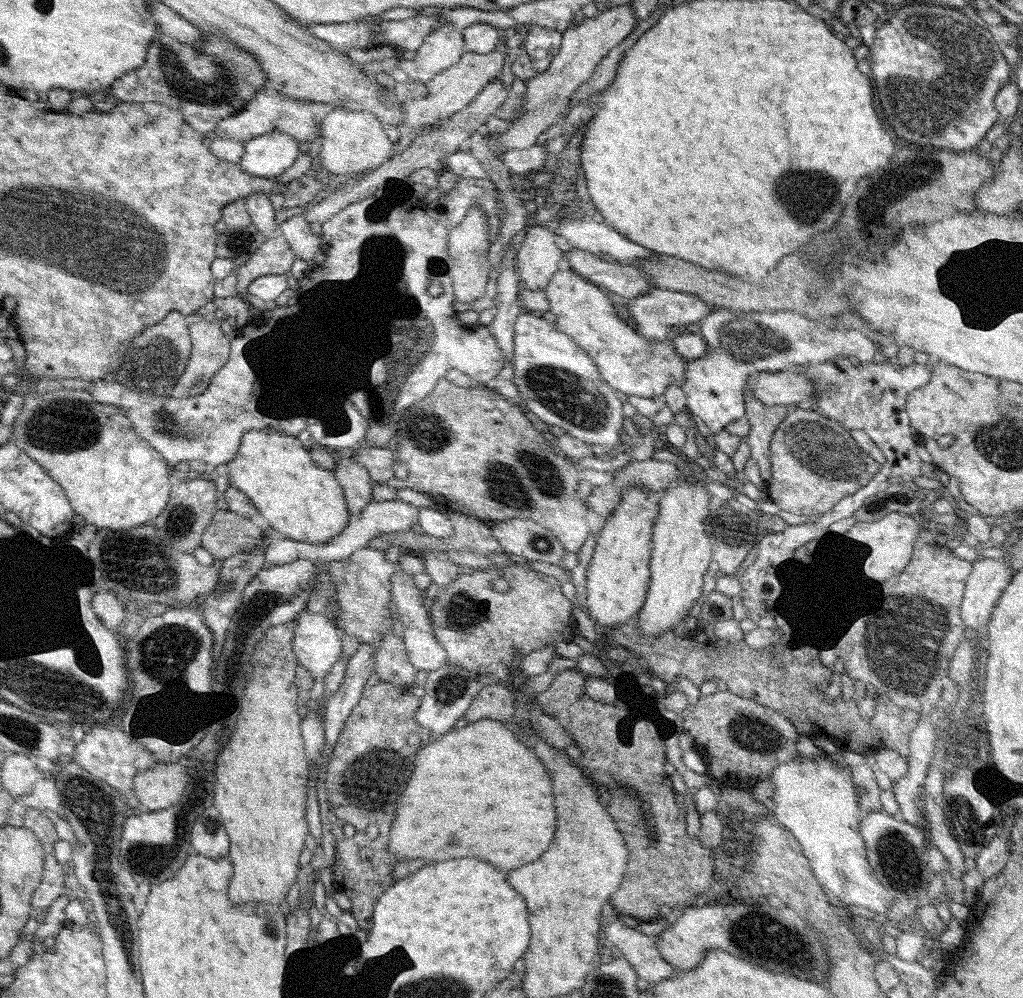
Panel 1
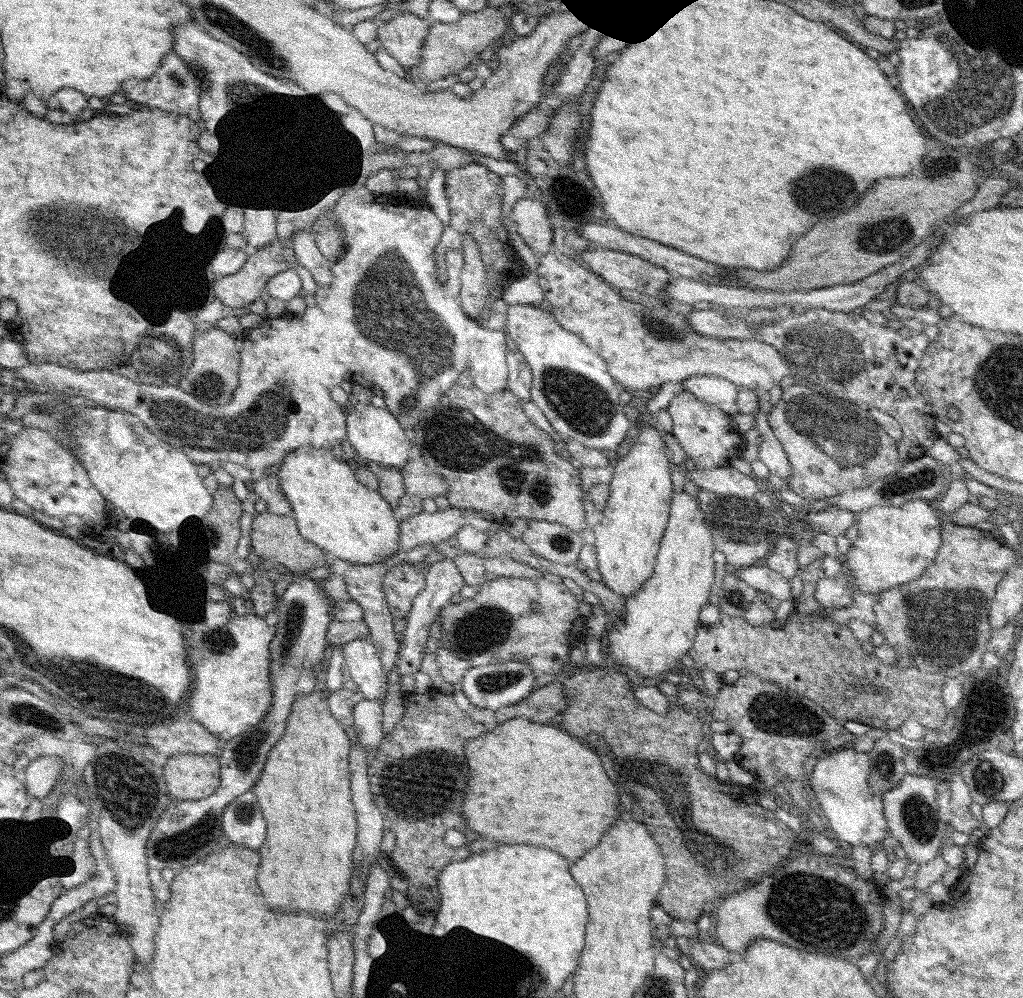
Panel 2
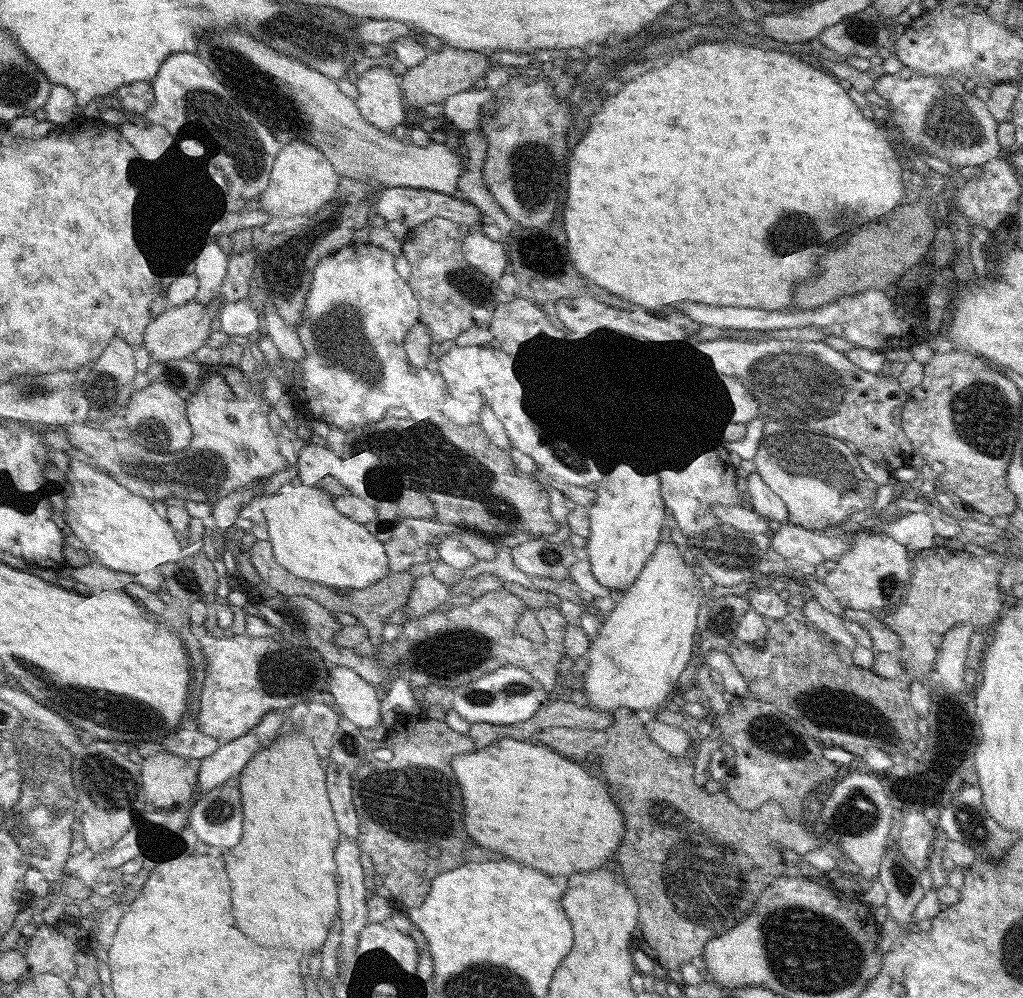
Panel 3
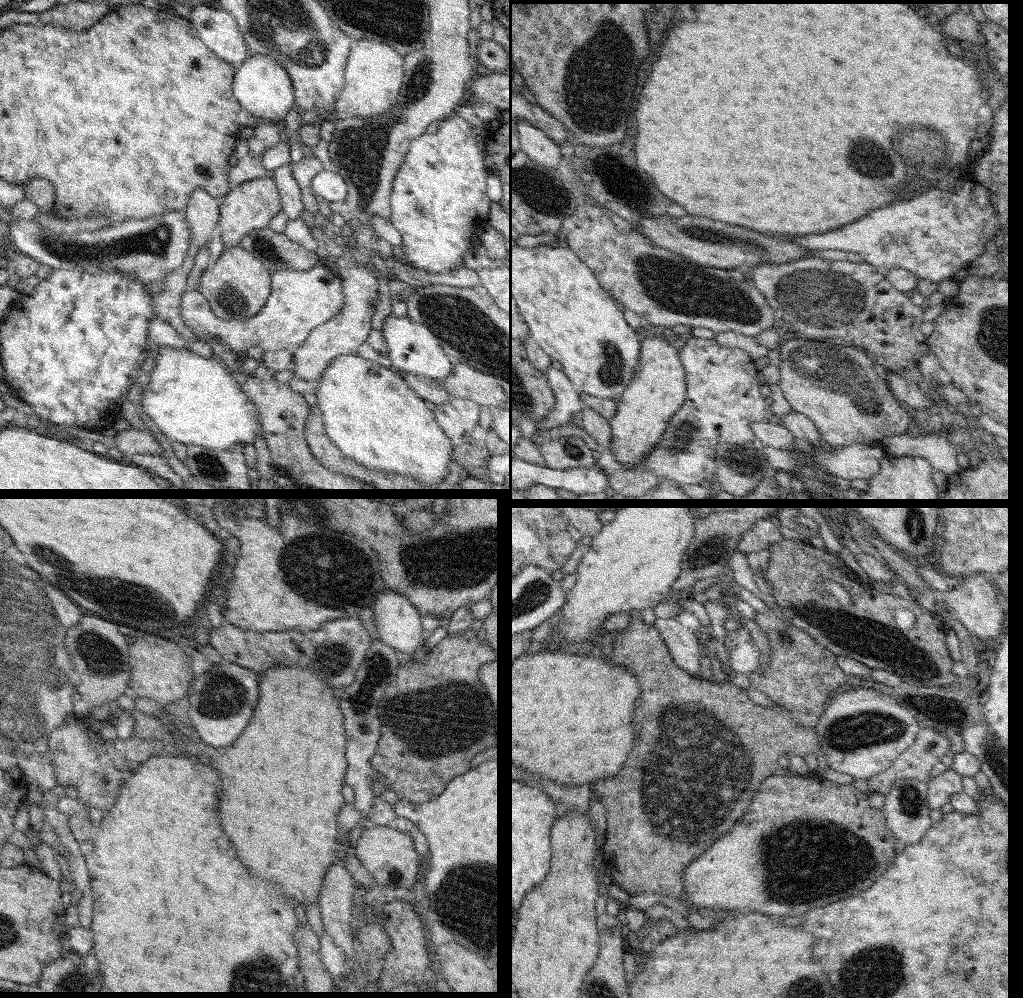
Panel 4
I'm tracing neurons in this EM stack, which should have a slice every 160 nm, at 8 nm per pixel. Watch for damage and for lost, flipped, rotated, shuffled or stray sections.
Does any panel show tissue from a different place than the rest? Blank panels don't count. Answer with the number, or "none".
none

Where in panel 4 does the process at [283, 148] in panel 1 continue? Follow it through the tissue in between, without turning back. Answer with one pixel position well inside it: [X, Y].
[264, 87]

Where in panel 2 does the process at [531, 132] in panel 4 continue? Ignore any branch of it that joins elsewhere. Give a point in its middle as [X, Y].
[530, 217]

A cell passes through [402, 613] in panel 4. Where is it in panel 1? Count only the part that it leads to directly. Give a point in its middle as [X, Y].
[318, 644]

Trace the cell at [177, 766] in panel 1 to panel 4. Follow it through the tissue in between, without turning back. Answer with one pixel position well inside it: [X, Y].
[161, 673]

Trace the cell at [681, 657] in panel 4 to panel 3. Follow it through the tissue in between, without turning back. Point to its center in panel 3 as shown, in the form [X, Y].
[670, 738]

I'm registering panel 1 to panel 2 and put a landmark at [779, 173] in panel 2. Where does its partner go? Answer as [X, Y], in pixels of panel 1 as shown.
[777, 180]

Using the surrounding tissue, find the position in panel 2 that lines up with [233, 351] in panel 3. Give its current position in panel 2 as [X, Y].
[288, 314]

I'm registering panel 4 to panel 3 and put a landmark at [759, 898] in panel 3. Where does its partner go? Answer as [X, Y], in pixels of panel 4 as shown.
[741, 807]

